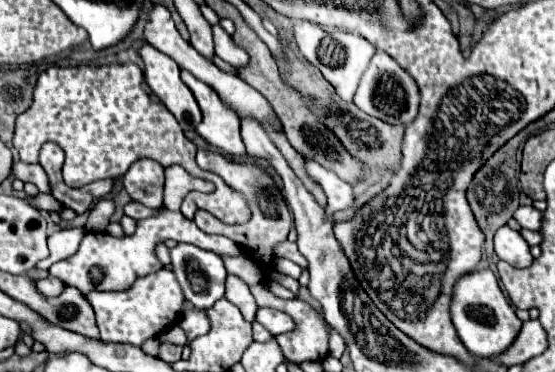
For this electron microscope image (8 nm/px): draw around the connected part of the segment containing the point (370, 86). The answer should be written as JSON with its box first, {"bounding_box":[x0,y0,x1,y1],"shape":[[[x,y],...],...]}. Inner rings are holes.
{"bounding_box":[353,50,419,126],"shape":[[[377,50],[375,56],[369,62],[369,68],[365,70],[359,88],[353,98],[355,106],[359,106],[365,114],[375,116],[387,124],[403,124],[407,126],[409,122],[415,120],[417,108],[419,108],[419,90],[413,82],[413,78],[385,52]]]}

